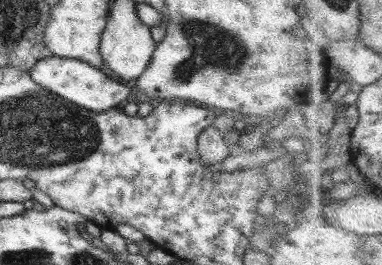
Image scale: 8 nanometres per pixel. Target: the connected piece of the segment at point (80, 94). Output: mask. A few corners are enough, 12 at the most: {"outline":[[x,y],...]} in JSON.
{"outline":[[41,59],[31,81],[93,113],[130,93],[75,59]]}

